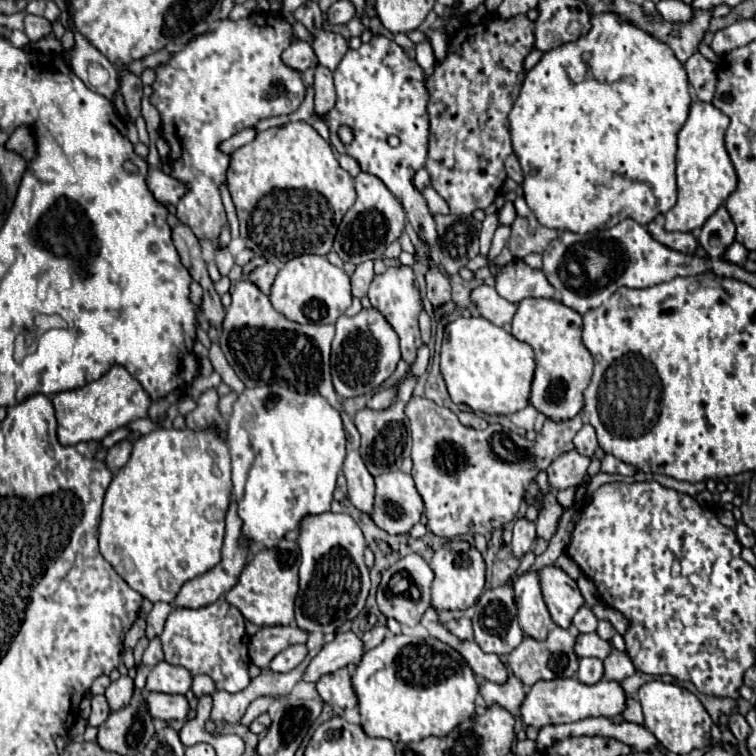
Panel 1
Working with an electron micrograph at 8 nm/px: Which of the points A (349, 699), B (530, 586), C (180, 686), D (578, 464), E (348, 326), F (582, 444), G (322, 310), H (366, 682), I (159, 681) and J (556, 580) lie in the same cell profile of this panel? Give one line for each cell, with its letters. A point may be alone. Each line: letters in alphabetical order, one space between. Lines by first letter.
A
B
C I
D
E
F
G
H
J

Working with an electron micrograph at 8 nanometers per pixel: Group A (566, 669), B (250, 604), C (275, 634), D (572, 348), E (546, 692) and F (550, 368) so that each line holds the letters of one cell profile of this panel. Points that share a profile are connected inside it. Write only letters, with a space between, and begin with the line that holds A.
A
B
C
D F
E

